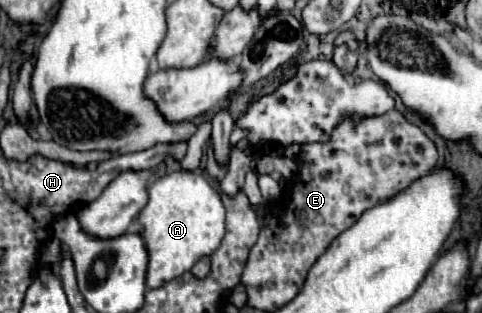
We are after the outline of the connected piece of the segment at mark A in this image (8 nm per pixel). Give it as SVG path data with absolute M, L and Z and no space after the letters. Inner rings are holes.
M181 170L157 178L151 184L149 202L139 214L139 222L145 244L149 246L147 286L159 288L189 272L199 258L211 256L219 248L225 236L225 206L221 192L213 188L207 176Z

